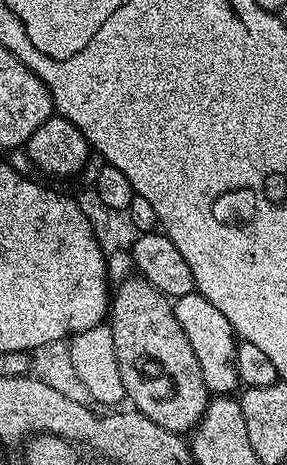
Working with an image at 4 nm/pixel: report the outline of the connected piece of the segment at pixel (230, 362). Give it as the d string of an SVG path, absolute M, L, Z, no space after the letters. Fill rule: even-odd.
M193 292L191 295L183 295L173 301L175 319L179 319L179 327L183 327L183 335L187 335L187 343L191 343L191 348L195 350L195 359L199 359L199 371L203 371L203 381L213 395L229 395L234 392L233 388L238 388L237 368L235 367L235 351L237 350L238 336L234 333L231 323L227 323L223 311L215 307L203 294Z

